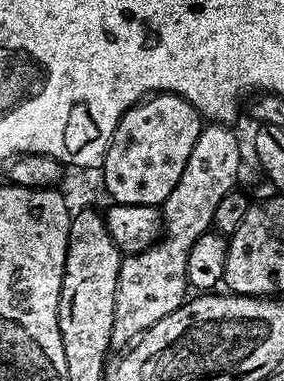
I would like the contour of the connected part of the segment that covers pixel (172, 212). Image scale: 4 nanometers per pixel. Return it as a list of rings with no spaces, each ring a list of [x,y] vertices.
[[[207,124],[189,152],[185,172],[177,180],[177,188],[169,192],[163,201],[161,213],[169,220],[165,226],[165,236],[155,245],[140,254],[126,255],[119,263],[117,276],[117,296],[113,312],[112,347],[127,348],[140,338],[157,320],[169,316],[178,306],[183,305],[189,294],[185,260],[189,260],[189,248],[199,234],[208,233],[213,226],[213,212],[217,212],[217,203],[221,196],[236,189],[239,178],[239,165],[243,154],[239,151],[239,138],[227,124]]]

